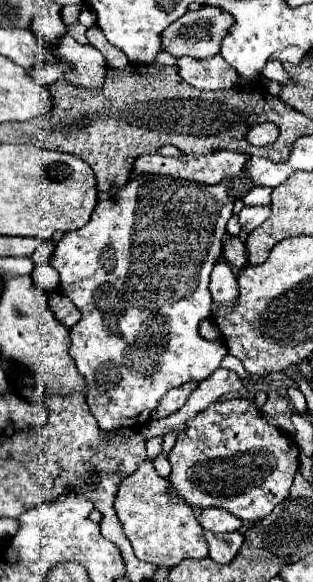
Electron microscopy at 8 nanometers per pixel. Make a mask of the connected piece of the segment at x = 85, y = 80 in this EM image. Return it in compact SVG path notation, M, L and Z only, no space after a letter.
M69 34L61 36L51 50L53 54L57 54L57 60L69 66L69 70L61 76L61 80L81 88L95 88L95 90L103 88L107 64L99 50L95 50L89 44L75 42Z

